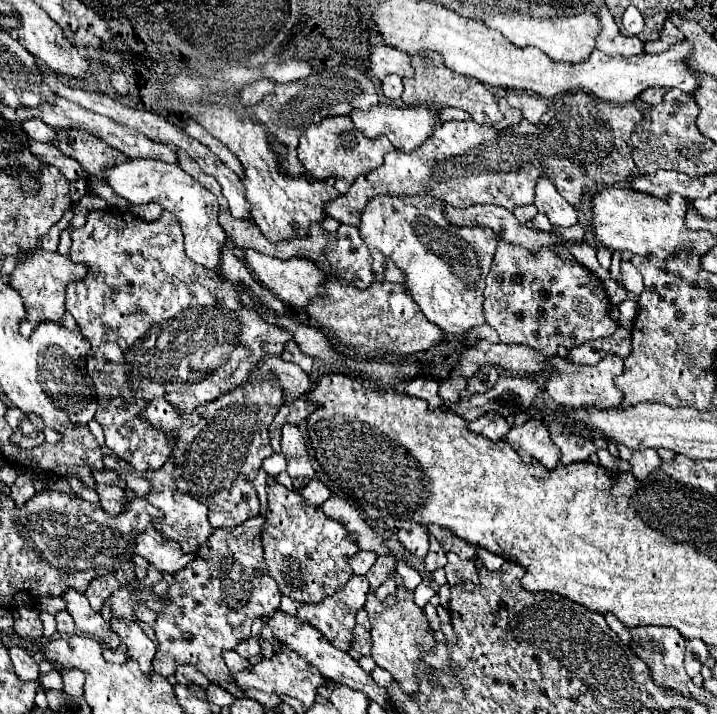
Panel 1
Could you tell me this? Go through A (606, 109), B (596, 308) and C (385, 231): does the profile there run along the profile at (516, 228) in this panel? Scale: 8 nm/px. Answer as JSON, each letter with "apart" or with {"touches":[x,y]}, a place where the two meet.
{"A":{"touches":[477,204]},"B":{"touches":[523,245]},"C":{"touches":[466,226]}}

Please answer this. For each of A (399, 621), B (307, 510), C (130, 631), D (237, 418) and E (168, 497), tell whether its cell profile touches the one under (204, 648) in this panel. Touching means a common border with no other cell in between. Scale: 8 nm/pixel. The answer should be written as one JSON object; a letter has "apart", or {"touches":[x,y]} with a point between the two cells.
{"A":"apart","B":{"touches":[264,556]},"C":{"touches":[123,617]},"D":{"touches":[239,523]},"E":{"touches":[206,540]}}

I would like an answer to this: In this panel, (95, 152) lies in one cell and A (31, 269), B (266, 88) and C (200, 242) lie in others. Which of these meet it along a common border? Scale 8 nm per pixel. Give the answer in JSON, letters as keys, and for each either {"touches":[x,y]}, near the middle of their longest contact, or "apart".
{"A":"apart","B":"apart","C":{"touches":[111,165]}}

